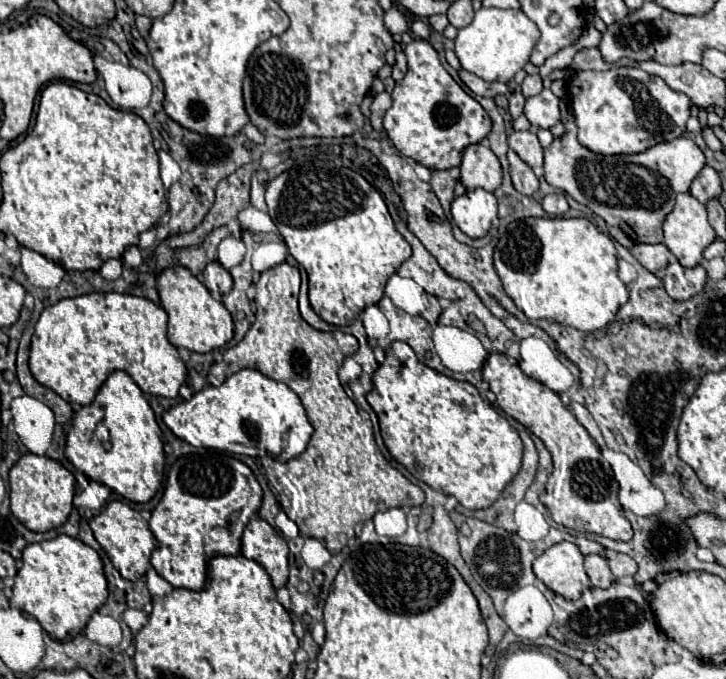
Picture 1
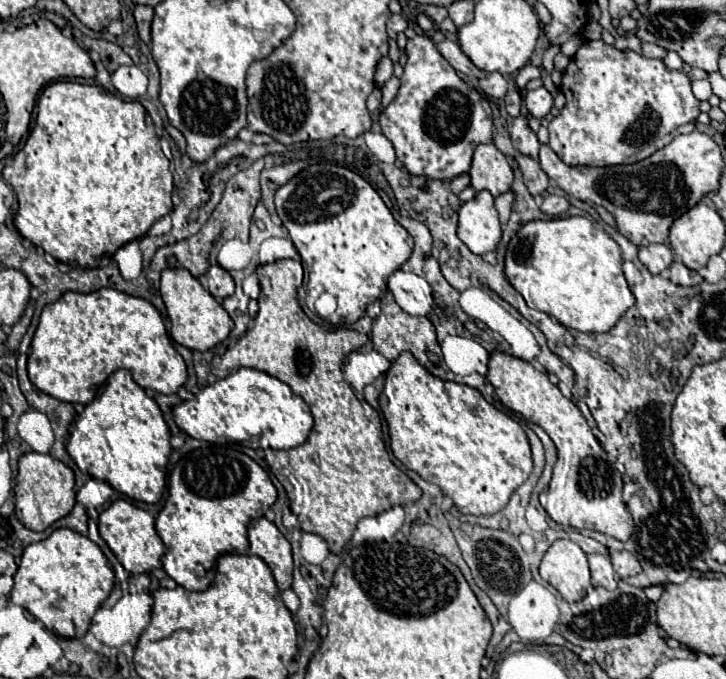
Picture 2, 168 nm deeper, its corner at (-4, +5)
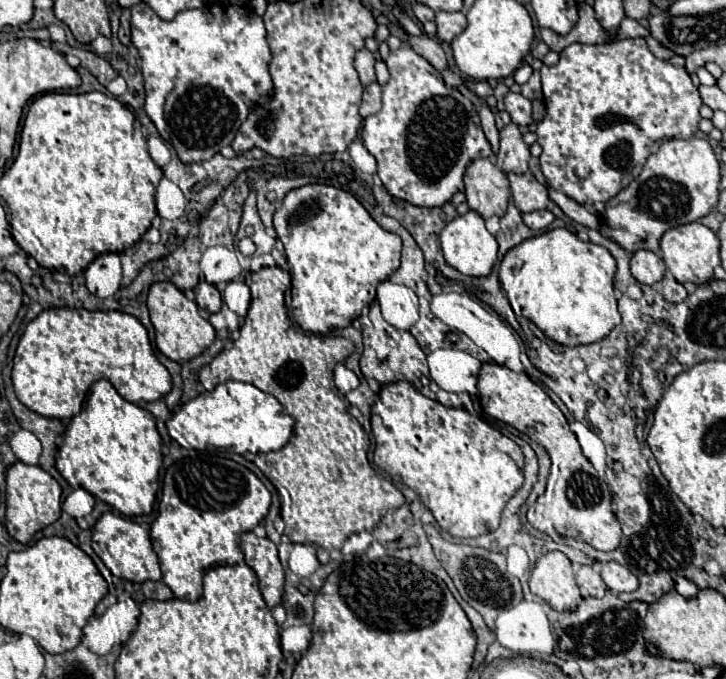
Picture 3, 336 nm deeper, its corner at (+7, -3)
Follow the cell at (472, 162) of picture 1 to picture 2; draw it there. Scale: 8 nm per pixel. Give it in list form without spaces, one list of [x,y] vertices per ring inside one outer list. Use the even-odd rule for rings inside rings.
[[[480,143],[474,149],[470,177],[476,191],[488,189],[494,197],[506,193],[514,179],[506,155],[494,143]]]

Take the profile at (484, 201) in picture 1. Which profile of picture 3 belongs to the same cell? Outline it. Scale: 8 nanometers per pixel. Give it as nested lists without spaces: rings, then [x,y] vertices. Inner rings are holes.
[[[469,211],[465,215],[455,217],[441,233],[441,249],[443,257],[449,267],[457,269],[463,275],[469,277],[487,277],[497,261],[497,241],[495,237],[485,229],[485,221],[475,211]]]

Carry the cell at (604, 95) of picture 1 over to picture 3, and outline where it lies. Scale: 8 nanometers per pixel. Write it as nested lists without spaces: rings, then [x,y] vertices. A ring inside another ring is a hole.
[[[623,39],[623,41],[617,41],[617,43],[607,43],[607,45],[583,45],[583,43],[573,43],[569,47],[565,47],[561,53],[559,53],[559,63],[553,65],[553,67],[547,67],[543,65],[541,67],[541,85],[543,85],[543,101],[545,101],[545,107],[547,107],[547,115],[545,119],[537,125],[537,143],[541,145],[543,153],[539,157],[539,167],[541,167],[541,173],[545,175],[545,179],[549,181],[549,187],[551,189],[557,189],[557,191],[563,191],[567,197],[571,197],[573,201],[581,203],[581,205],[589,205],[597,215],[599,219],[603,219],[603,209],[605,209],[605,203],[617,195],[617,191],[623,191],[643,169],[647,157],[651,153],[655,153],[663,141],[669,141],[669,139],[689,139],[693,137],[693,133],[697,131],[697,125],[701,121],[701,115],[699,115],[699,107],[701,107],[701,97],[699,97],[699,91],[697,87],[691,83],[691,77],[689,73],[685,71],[685,67],[677,67],[677,65],[671,65],[669,61],[663,61],[663,59],[657,59],[649,49],[647,49],[647,43],[645,39]]]

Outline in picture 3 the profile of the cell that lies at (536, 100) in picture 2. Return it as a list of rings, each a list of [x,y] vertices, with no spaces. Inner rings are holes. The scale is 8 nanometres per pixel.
[[[509,91],[503,99],[505,111],[511,115],[511,121],[515,125],[529,125],[531,123],[531,101],[525,99],[519,93]]]

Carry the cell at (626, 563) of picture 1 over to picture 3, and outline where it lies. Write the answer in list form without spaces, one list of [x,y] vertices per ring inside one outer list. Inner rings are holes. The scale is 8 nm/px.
[[[617,561],[603,563],[601,579],[605,581],[605,585],[607,585],[613,593],[631,593],[631,591],[635,591],[635,589],[639,587],[637,577],[635,577],[627,567],[623,567],[623,565],[617,563]]]

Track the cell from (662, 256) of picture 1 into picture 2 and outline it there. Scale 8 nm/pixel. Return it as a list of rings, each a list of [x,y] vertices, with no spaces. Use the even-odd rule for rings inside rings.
[[[646,245],[640,247],[638,259],[648,267],[650,273],[662,273],[674,261],[674,253],[668,245]]]

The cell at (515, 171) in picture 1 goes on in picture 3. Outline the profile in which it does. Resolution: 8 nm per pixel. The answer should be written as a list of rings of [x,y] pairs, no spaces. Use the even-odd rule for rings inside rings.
[[[509,173],[509,181],[511,181],[513,203],[521,213],[545,209],[547,203],[551,201],[547,187],[541,185],[531,173],[523,173],[523,175]]]

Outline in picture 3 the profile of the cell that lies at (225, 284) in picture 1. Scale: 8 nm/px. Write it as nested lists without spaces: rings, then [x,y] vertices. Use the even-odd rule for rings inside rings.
[[[199,281],[199,285],[193,289],[195,291],[195,303],[199,305],[199,309],[203,309],[205,313],[213,315],[213,313],[219,313],[221,311],[221,295],[217,291],[215,285],[207,283],[207,281]]]

